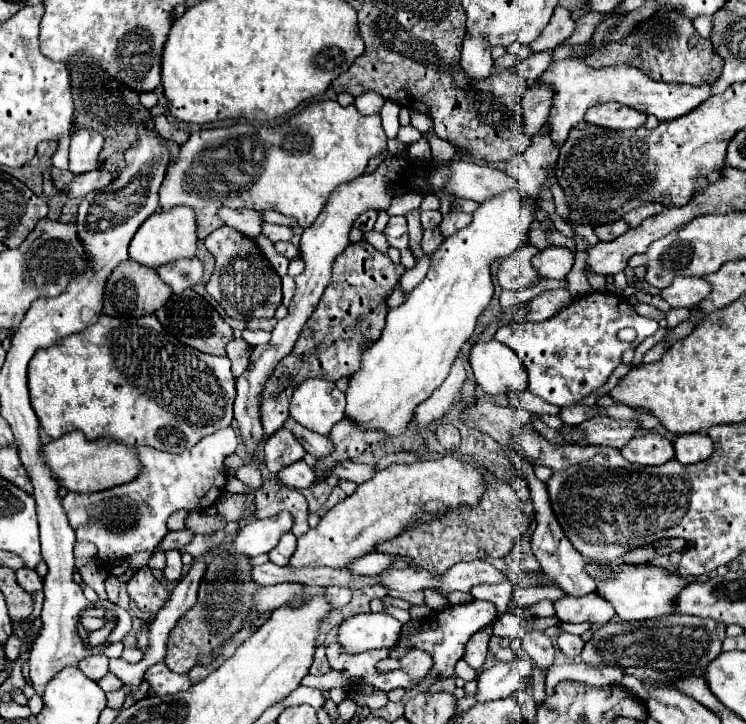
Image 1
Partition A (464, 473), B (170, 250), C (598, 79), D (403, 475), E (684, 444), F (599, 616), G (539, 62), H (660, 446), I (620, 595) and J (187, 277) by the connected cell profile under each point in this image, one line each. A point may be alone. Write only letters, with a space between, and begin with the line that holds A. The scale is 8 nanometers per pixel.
A D
B
C
E
F
G
H
I
J

